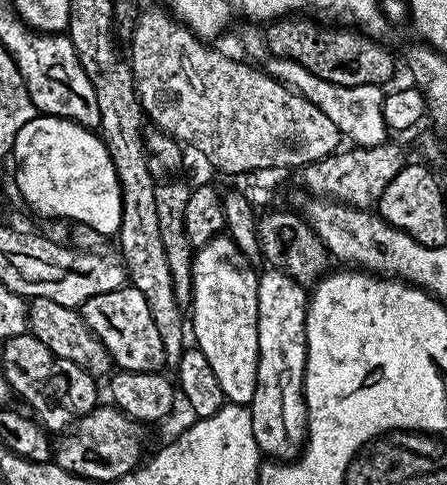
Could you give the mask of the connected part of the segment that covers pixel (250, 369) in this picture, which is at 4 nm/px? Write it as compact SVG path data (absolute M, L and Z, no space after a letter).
M218 235L193 254L193 317L191 313L191 337L195 347L207 355L207 363L211 363L211 371L215 371L215 379L219 379L219 387L223 387L226 402L231 405L248 405L253 402L257 368L259 367L259 307L257 306L257 278L259 276L254 262L247 260L239 251L239 247L228 235Z

